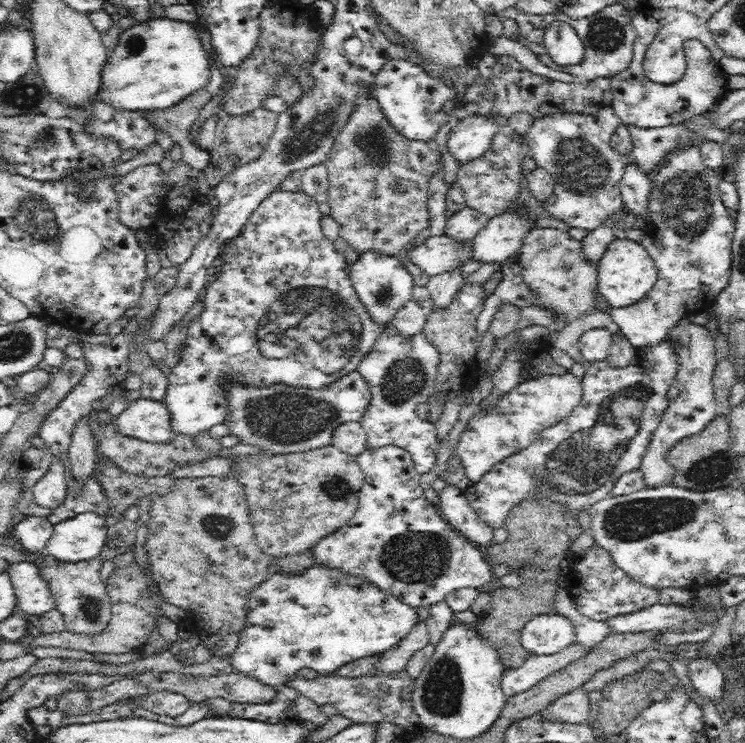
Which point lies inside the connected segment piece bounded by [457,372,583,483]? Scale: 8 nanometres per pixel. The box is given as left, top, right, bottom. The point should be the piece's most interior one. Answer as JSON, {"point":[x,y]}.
{"point":[530,407]}

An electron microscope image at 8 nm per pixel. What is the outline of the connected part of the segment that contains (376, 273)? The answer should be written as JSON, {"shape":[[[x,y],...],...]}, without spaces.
{"shape":[[[374,252],[360,255],[351,263],[350,280],[358,301],[364,305],[368,318],[376,326],[384,327],[393,322],[395,314],[410,300],[413,278],[398,256],[377,255]]]}

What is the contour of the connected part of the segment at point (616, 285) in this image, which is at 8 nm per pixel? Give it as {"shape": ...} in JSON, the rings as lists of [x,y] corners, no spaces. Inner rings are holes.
{"shape":[[[615,238],[609,242],[596,264],[596,280],[596,288],[606,298],[608,305],[624,306],[634,304],[652,288],[656,282],[656,269],[652,257],[638,242]]]}

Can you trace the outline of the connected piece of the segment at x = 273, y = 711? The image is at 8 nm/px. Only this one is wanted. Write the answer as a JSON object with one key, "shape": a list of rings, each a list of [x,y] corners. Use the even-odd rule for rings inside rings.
{"shape":[[[281,695],[260,704],[232,702],[226,714],[241,719],[259,720],[267,724],[302,724],[294,700]]]}

